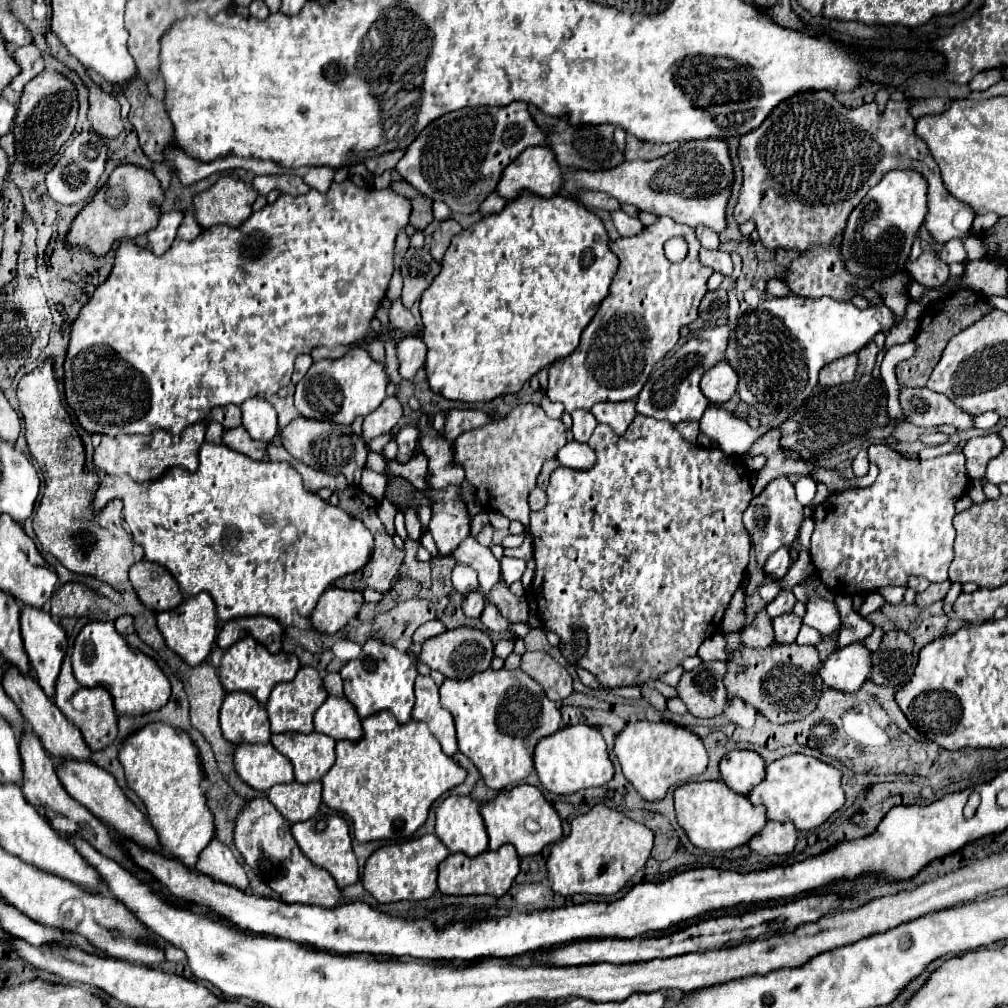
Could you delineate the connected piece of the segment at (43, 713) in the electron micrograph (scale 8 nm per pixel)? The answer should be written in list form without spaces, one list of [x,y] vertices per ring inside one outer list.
[[[8,668],[4,676],[4,690],[10,696],[10,700],[16,704],[20,714],[26,718],[30,730],[40,738],[42,746],[46,748],[46,752],[50,752],[54,760],[66,762],[66,760],[90,760],[92,758],[92,752],[84,744],[80,730],[74,724],[70,724],[70,720],[58,710],[58,706],[52,700],[48,700],[48,696],[44,696],[44,690],[36,684],[34,678],[24,680],[24,676],[16,676],[16,672]]]

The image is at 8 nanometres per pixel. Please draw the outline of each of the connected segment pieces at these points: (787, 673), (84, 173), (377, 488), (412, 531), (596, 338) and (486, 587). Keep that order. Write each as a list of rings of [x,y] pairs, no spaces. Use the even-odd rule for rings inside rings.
[[[772,644],[764,650],[742,648],[730,654],[724,684],[730,696],[754,706],[762,716],[774,724],[790,724],[806,718],[822,696],[822,678],[818,674],[820,658],[814,646],[800,644]]]
[[[84,132],[78,134],[64,150],[62,158],[58,160],[58,164],[46,174],[46,186],[48,186],[48,194],[58,202],[58,204],[78,204],[78,202],[86,202],[88,198],[92,198],[98,190],[98,180],[104,172],[104,164],[106,164],[106,142],[94,134],[94,132]]]
[[[366,466],[362,470],[360,488],[364,488],[364,492],[368,492],[368,496],[372,496],[376,500],[382,500],[384,498],[384,490],[386,490],[386,476],[384,474],[376,474],[374,470],[370,470]]]
[[[408,508],[404,514],[406,514],[406,530],[408,530],[408,538],[420,540],[424,530],[422,530],[422,526],[420,526],[420,518],[418,518],[416,508]]]
[[[666,216],[658,218],[654,226],[644,228],[638,236],[618,238],[610,248],[620,260],[610,296],[582,332],[580,346],[550,366],[546,396],[552,402],[562,402],[566,412],[576,408],[590,410],[604,400],[634,400],[656,362],[676,346],[680,328],[696,320],[698,304],[706,294],[706,280],[712,274],[698,260],[700,242],[694,230]],[[674,236],[684,238],[688,244],[688,254],[682,262],[670,262],[664,254],[664,242]]]
[[[466,538],[458,548],[456,554],[452,554],[458,562],[472,566],[478,572],[478,582],[480,582],[480,592],[484,598],[490,598],[490,590],[502,580],[502,570],[500,562],[494,558],[490,548],[480,546],[474,538]]]

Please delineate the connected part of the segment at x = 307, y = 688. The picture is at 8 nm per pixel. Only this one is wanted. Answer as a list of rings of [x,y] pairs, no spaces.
[[[302,666],[296,674],[296,678],[288,684],[278,684],[272,694],[270,700],[266,702],[266,710],[270,716],[270,724],[272,724],[272,732],[302,732],[302,734],[310,734],[314,732],[314,712],[324,704],[324,700],[328,698],[326,688],[322,684],[322,676],[318,674],[318,670],[314,670],[312,666]]]

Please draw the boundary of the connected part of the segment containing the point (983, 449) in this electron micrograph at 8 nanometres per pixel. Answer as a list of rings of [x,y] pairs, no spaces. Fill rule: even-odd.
[[[988,434],[988,436],[968,440],[962,452],[966,456],[966,468],[970,478],[984,476],[988,460],[996,458],[1002,450],[1004,450],[1004,440],[998,434]]]

